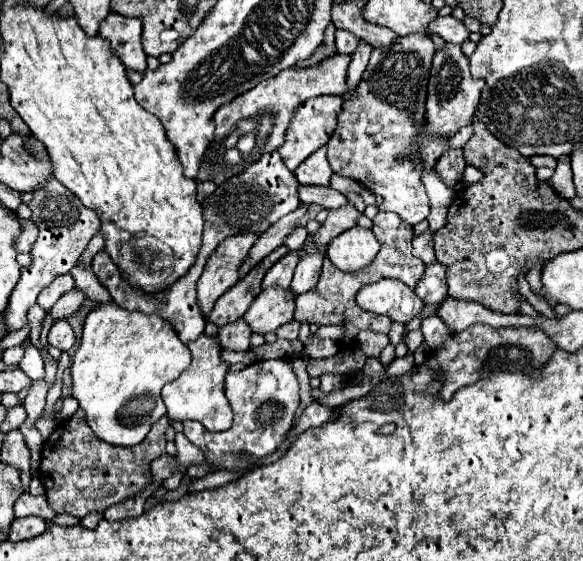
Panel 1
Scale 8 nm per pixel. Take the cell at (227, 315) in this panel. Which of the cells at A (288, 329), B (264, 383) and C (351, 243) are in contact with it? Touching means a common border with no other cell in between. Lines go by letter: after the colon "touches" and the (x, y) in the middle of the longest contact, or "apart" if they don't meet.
A: apart
B: apart
C: apart

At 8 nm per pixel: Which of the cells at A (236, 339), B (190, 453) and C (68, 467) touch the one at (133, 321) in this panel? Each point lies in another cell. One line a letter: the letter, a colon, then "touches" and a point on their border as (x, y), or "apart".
A: apart
B: apart
C: touches (112, 443)

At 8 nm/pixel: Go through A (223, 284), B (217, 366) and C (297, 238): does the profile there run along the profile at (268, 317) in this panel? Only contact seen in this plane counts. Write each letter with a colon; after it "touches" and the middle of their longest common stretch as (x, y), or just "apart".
A: apart
B: apart
C: apart

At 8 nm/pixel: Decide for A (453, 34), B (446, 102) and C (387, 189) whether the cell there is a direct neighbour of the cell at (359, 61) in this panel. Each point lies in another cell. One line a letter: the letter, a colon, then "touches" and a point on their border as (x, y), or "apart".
A: apart
B: apart
C: touches (362, 75)

